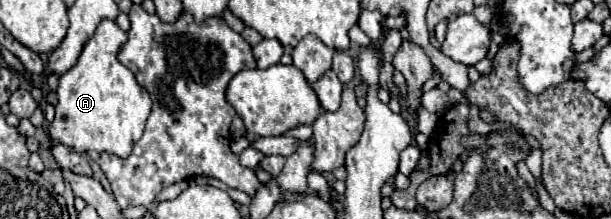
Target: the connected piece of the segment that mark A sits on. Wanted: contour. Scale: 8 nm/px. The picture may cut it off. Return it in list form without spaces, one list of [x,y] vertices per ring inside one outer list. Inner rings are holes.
[[[102,20],[94,36],[84,46],[78,62],[60,78],[56,88],[56,118],[48,132],[52,140],[72,148],[78,154],[114,154],[128,158],[134,142],[144,132],[146,118],[152,110],[150,94],[138,84],[134,72],[118,62],[116,52],[126,42],[126,32],[112,20]]]

